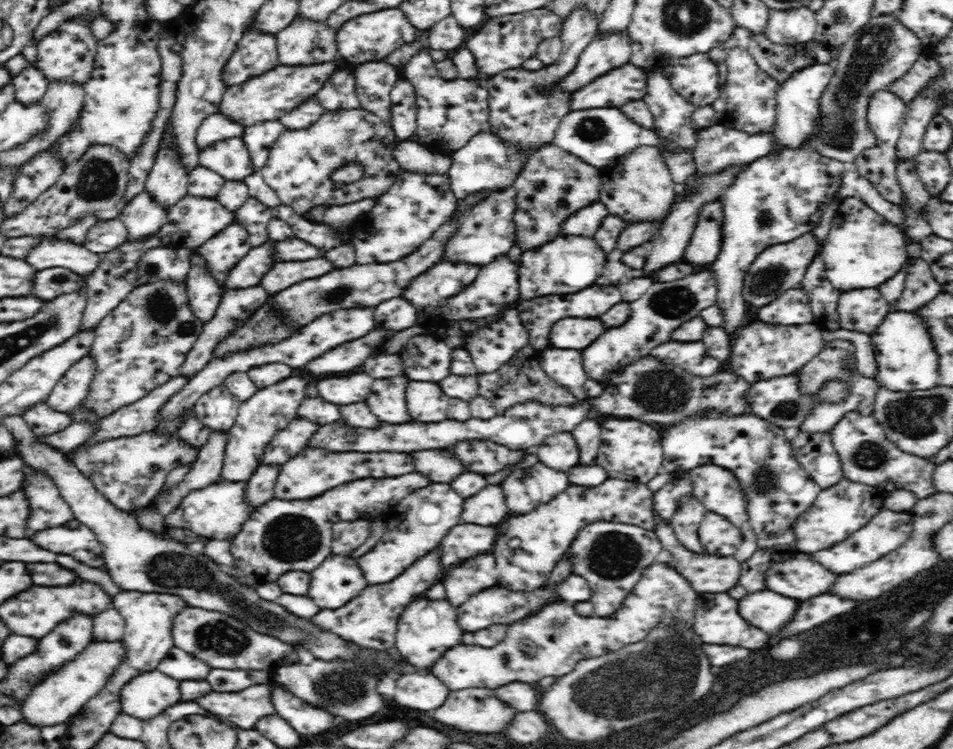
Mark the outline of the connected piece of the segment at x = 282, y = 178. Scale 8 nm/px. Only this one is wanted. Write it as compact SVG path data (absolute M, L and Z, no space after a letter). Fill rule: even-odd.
M362 108L328 112L306 132L286 130L273 143L270 156L260 170L267 186L276 191L282 205L304 215L314 206L342 206L360 199L374 199L394 184L401 168L395 165L393 149L398 144L393 128ZM346 163L362 163L365 176L353 184L338 183L331 176Z

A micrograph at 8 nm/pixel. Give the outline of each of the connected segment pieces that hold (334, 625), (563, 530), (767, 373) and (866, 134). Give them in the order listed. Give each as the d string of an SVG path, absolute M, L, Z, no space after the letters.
M436 546L436 550L426 553L426 556L412 562L412 566L409 566L408 570L404 570L404 574L400 574L392 582L364 588L358 598L350 600L350 604L336 608L336 610L320 610L310 620L316 626L320 626L322 630L334 632L340 638L344 638L347 642L353 642L360 648L376 651L391 649L395 646L398 618L405 612L404 608L421 598L428 589L441 581L444 570L440 566L441 560L440 562L438 560L439 547Z
M608 477L595 487L570 484L564 492L532 512L504 520L495 528L498 540L492 552L498 564L498 585L514 592L532 592L547 585L556 562L569 550L577 532L590 522L601 519L654 530L652 496L648 485Z
M756 322L746 326L746 332L742 332L742 336L732 342L730 368L750 384L778 376L790 376L820 354L824 347L822 330L814 324L804 324L802 328L782 328L782 324Z
M896 14L871 16L862 28L858 28L840 46L836 74L818 100L818 128L802 147L842 162L854 162L862 151L874 147L877 136L867 118L870 98L876 92L886 91L892 82L900 80L922 56L922 46L921 40L899 23Z

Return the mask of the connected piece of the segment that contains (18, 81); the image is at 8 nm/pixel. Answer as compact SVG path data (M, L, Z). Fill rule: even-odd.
M29 66L12 78L14 100L21 104L34 104L40 101L48 88L48 79L42 69Z

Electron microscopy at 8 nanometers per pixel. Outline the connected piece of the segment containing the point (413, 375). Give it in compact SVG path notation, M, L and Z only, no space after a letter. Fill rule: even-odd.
M414 336L402 348L404 356L404 374L410 380L420 382L440 382L450 372L452 351L447 342L436 340L432 336Z

